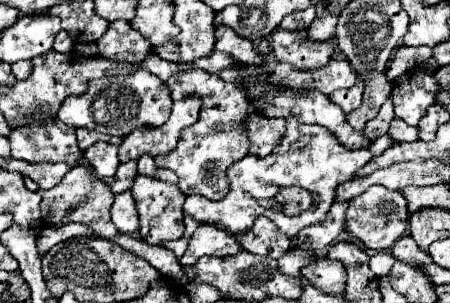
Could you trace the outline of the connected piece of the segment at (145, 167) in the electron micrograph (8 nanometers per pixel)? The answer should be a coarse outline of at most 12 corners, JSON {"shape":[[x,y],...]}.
{"shape":[[152,156],[138,160],[138,174],[178,184],[174,172],[156,168]]}

